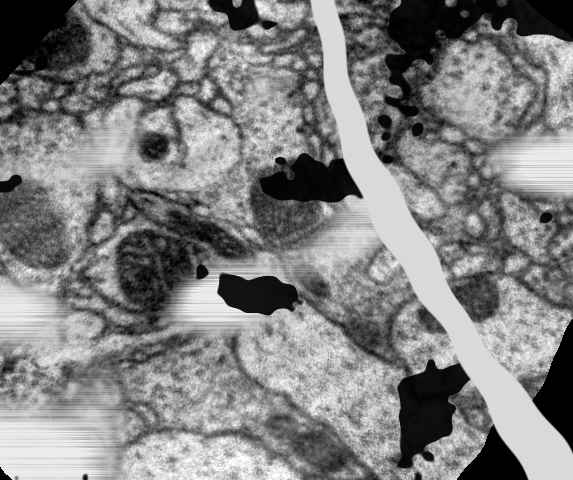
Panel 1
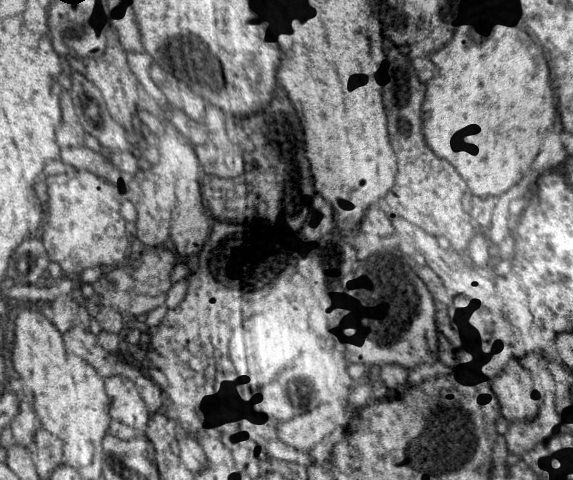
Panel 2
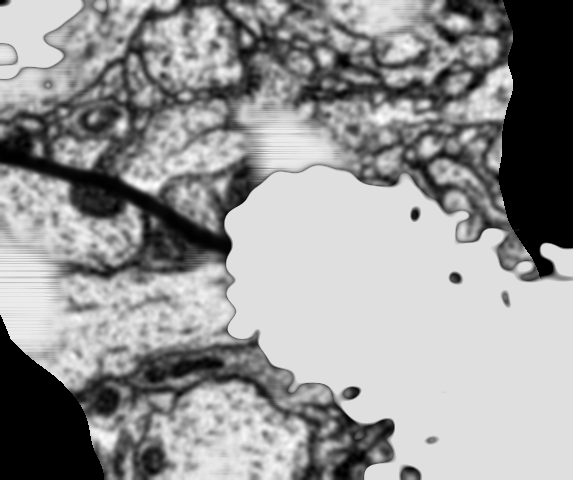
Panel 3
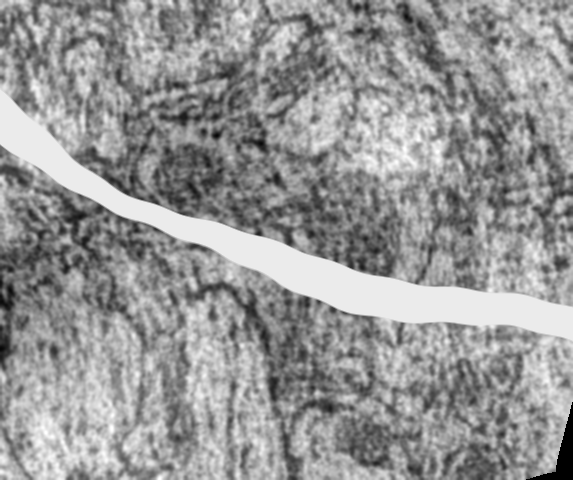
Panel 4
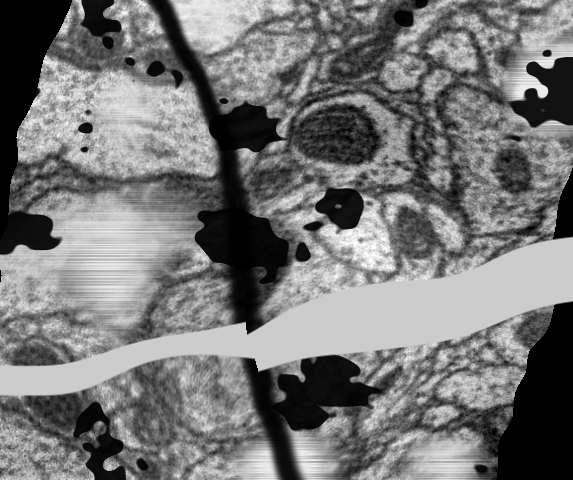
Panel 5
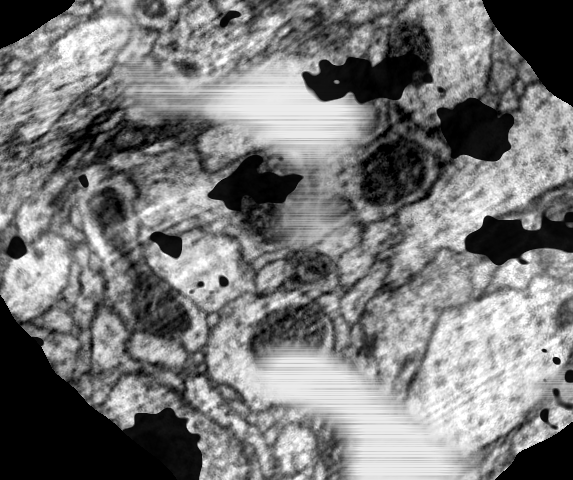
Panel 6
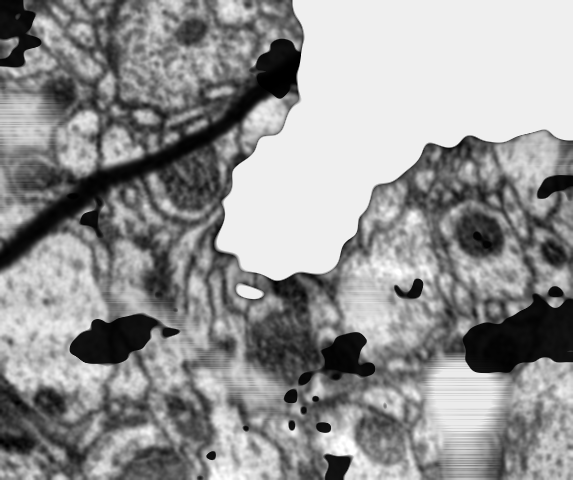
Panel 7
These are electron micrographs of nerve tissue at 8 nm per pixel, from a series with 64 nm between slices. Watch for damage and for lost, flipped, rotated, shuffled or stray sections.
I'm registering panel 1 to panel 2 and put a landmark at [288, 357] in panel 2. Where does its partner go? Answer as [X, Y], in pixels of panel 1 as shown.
[186, 162]

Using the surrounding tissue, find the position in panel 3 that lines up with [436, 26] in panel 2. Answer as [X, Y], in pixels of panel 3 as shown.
[127, 429]

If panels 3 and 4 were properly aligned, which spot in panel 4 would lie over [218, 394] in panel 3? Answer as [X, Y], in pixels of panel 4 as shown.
[124, 377]

